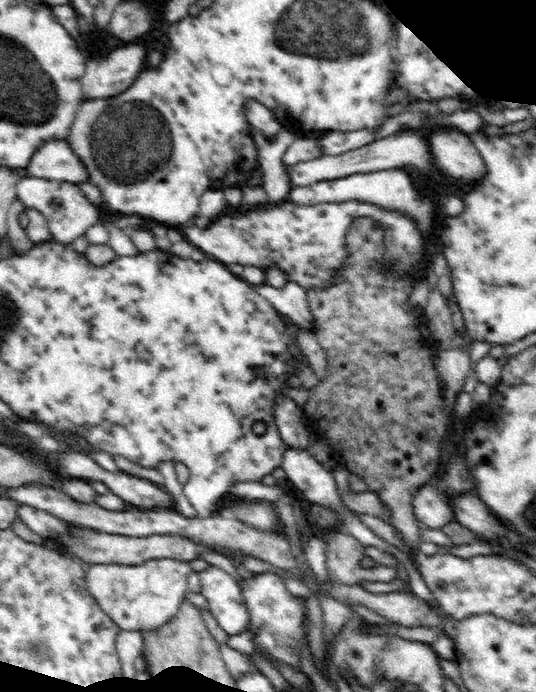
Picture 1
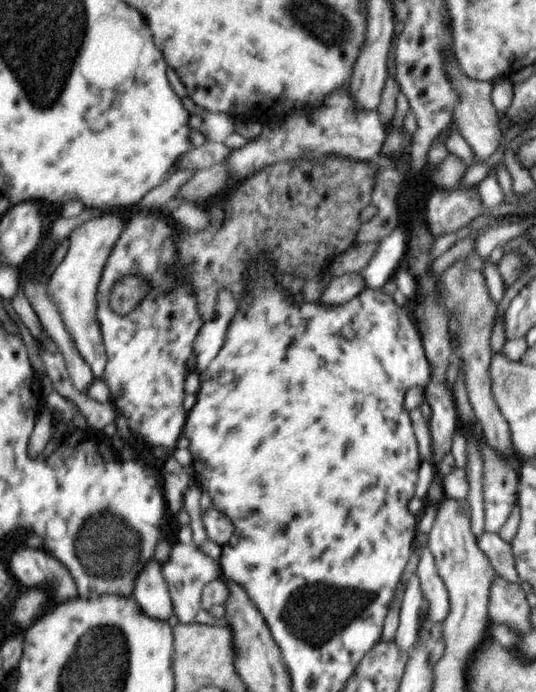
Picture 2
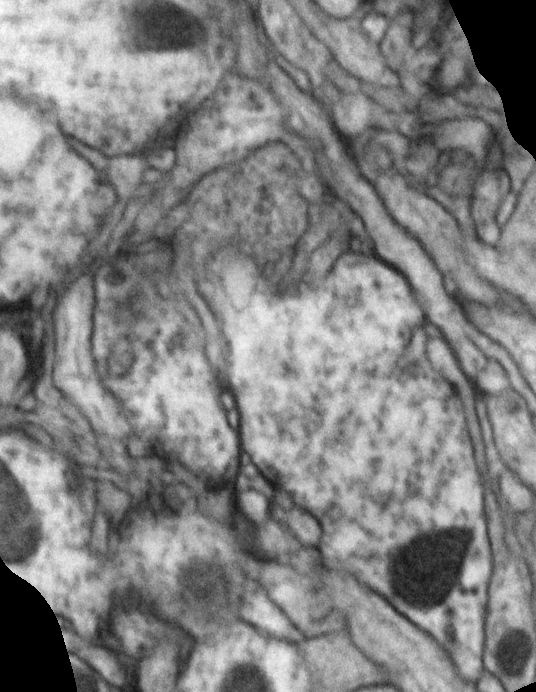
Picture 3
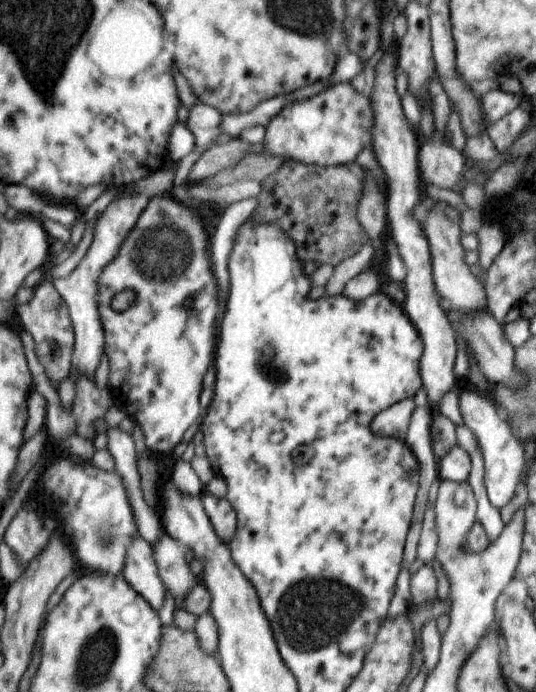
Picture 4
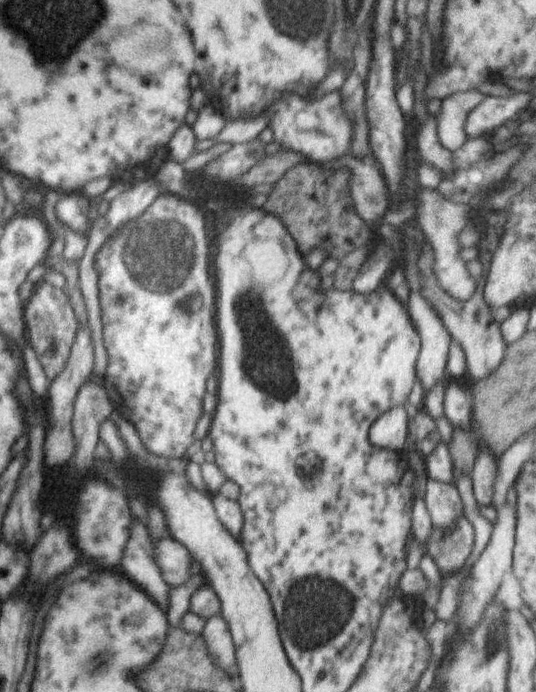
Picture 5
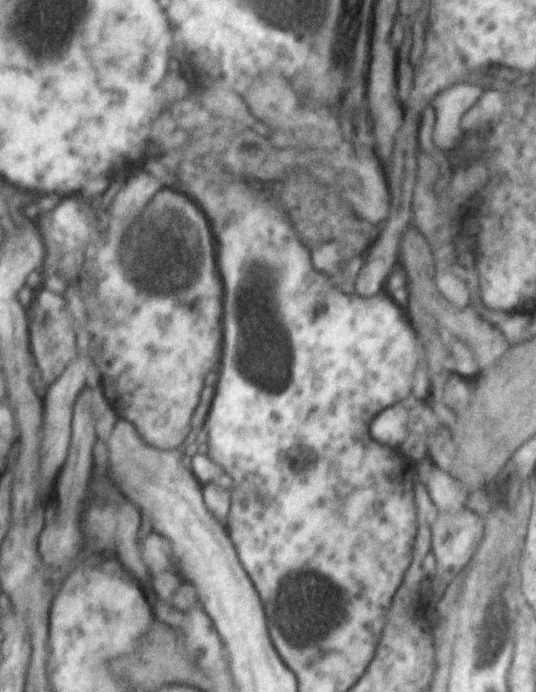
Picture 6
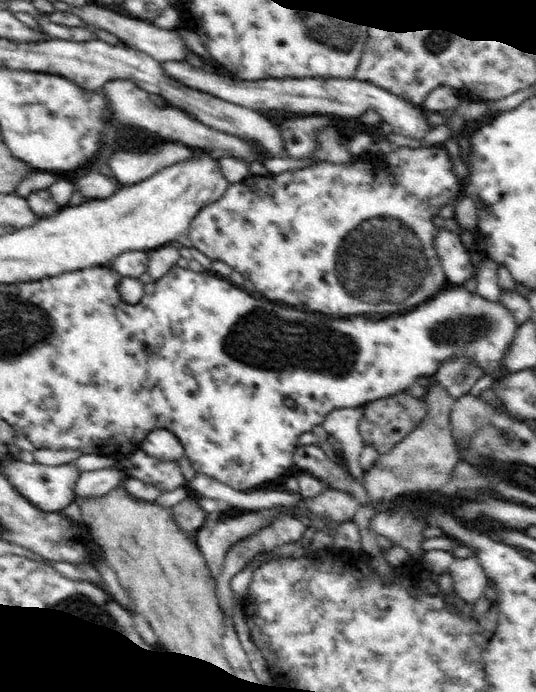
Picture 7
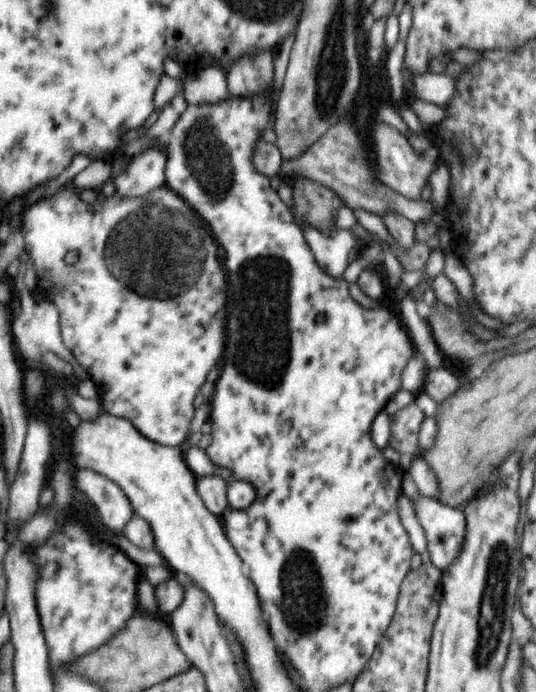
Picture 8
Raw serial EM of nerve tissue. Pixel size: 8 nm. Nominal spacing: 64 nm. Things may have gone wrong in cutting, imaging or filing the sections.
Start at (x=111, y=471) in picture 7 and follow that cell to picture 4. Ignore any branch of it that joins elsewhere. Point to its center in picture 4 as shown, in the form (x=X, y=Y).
(x=476, y=579)

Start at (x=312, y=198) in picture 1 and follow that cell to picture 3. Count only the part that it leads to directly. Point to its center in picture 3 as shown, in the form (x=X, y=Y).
(x=76, y=374)

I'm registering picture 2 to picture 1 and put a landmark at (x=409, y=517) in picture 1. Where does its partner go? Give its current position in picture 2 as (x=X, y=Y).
(x=387, y=156)

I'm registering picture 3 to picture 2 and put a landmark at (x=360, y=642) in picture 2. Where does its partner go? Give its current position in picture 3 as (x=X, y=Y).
(x=478, y=577)

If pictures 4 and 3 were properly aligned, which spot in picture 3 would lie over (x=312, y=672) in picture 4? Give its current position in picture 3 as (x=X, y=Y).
(x=447, y=622)

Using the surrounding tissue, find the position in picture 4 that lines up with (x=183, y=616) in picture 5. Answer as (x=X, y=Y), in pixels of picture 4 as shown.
(x=169, y=611)

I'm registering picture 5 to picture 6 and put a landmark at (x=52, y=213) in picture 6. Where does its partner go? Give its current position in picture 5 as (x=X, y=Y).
(x=55, y=206)

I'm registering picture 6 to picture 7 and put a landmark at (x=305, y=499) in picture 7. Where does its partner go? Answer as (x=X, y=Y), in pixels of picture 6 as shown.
(x=409, y=277)

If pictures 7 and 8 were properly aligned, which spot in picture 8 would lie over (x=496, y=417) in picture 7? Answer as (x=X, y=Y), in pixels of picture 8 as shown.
(x=285, y=105)

